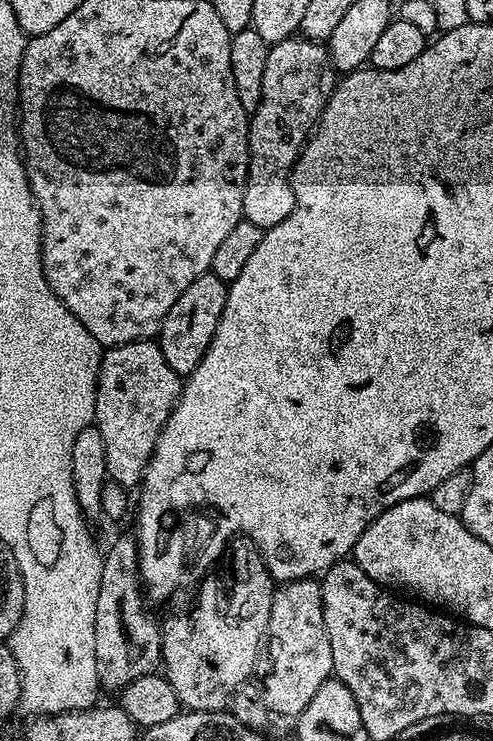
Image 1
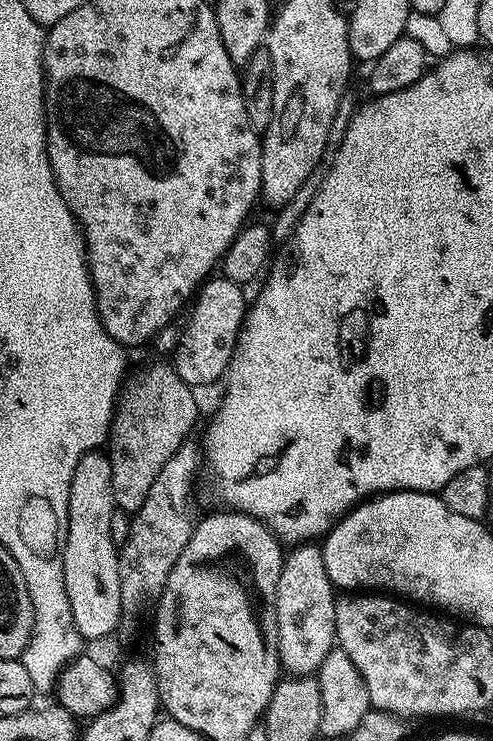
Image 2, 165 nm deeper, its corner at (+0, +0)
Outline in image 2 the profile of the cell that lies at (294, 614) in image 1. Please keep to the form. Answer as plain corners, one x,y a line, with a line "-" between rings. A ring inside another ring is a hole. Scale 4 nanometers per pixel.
300,542
284,557
276,587
276,642
280,663
294,674
310,674
337,643
337,593
326,574
324,553
316,542

